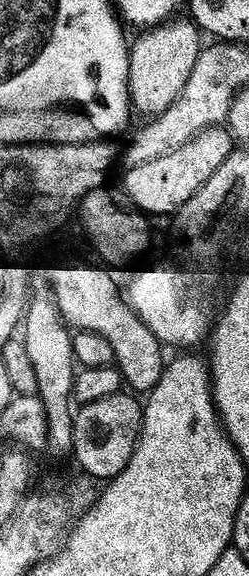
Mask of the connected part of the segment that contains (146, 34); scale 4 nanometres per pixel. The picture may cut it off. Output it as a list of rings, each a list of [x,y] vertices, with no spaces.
[[[168,18],[162,24],[144,27],[140,31],[143,33],[129,44],[127,91],[134,107],[138,111],[140,108],[147,118],[158,116],[178,98],[201,49],[201,33],[194,20],[179,19]]]

